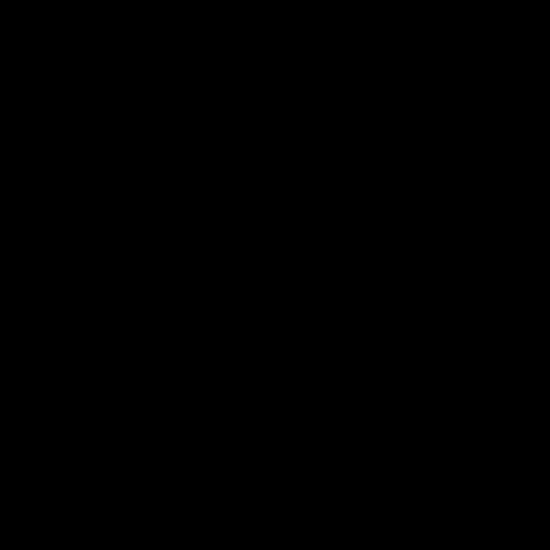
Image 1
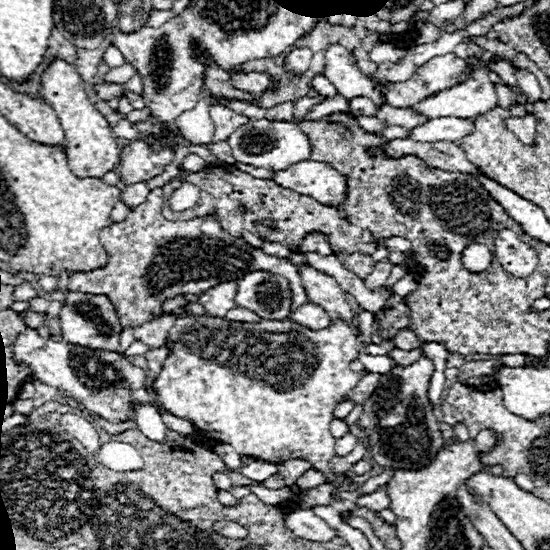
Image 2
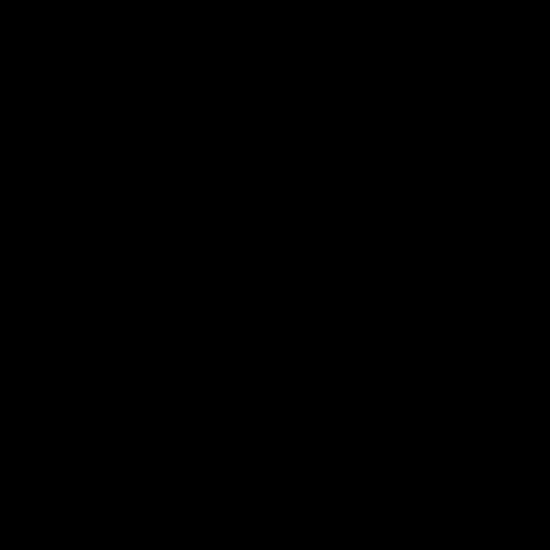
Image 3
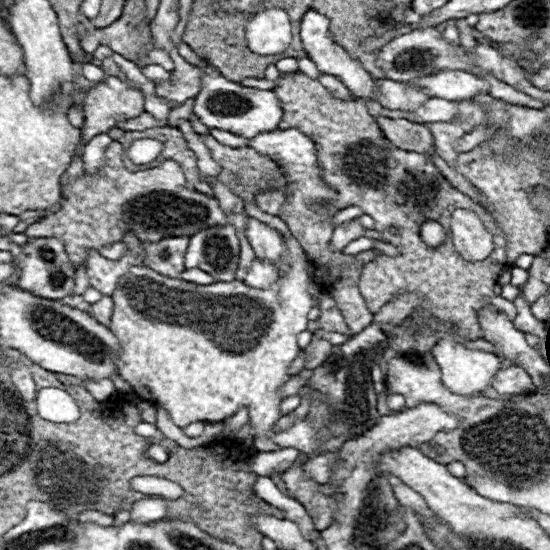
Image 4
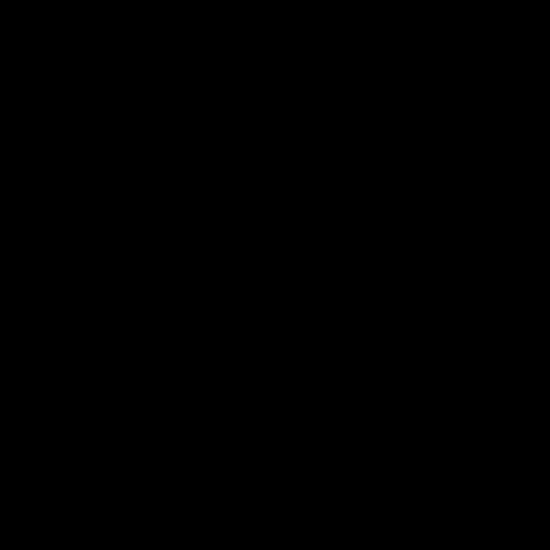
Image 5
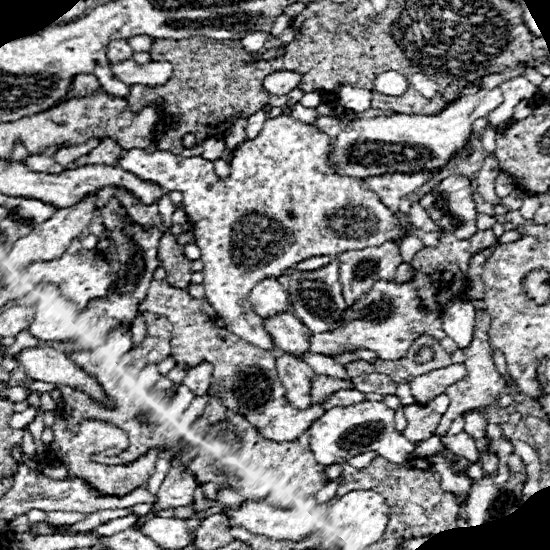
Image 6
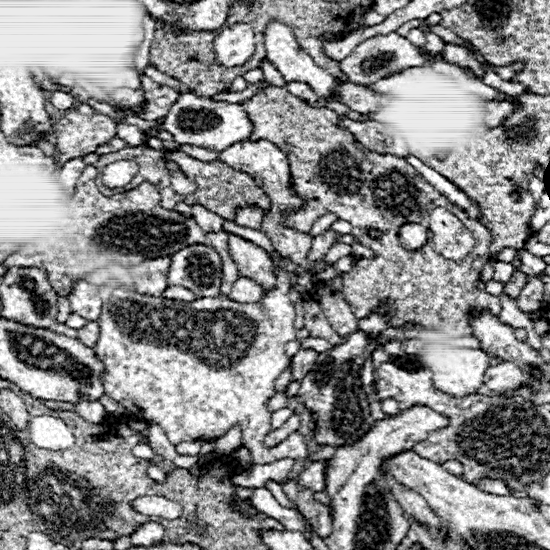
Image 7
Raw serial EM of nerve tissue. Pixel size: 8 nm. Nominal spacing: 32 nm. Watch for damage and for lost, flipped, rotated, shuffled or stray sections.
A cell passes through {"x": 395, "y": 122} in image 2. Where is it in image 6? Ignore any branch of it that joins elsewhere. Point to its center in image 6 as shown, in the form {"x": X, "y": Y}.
{"x": 212, "y": 533}

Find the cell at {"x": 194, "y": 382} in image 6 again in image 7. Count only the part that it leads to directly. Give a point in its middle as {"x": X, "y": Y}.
{"x": 321, "y": 244}

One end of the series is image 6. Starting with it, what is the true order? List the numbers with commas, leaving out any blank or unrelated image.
6, 4, 7, 2

